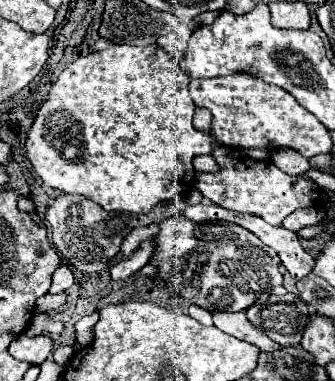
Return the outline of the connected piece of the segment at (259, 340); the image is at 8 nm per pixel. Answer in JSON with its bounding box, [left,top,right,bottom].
[212,312,280,352]

